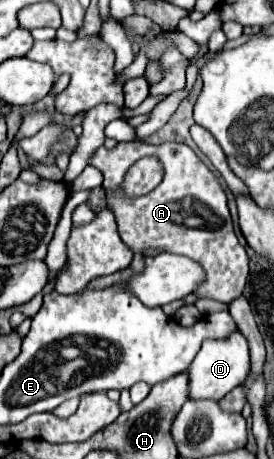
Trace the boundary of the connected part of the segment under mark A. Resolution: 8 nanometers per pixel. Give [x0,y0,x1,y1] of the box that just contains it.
[90,141,248,303]

